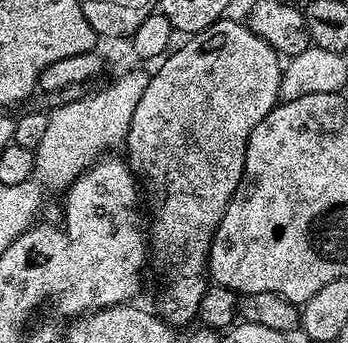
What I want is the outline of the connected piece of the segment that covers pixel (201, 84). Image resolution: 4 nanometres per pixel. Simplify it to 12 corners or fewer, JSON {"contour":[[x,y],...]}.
{"contour":[[221,19],[149,76],[124,138],[152,196],[159,316],[208,252],[282,57]]}

